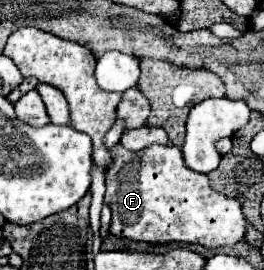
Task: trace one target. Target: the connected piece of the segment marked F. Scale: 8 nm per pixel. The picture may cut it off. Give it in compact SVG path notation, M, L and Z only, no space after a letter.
M120 143L112 149L114 163L106 169L106 195L104 201L112 209L110 233L118 237L128 237L132 241L146 243L198 243L208 249L236 245L244 239L246 219L242 215L240 203L226 195L218 195L208 183L208 175L190 171L182 159L182 151L176 145L152 145L142 151L128 151Z

